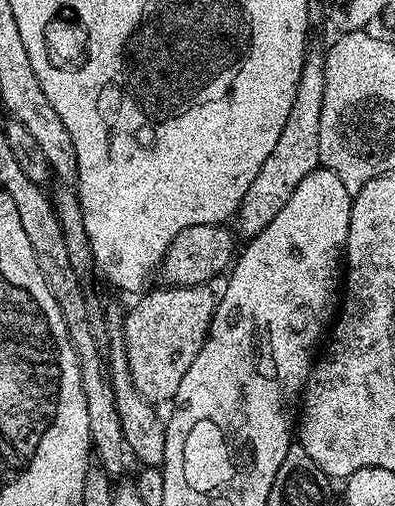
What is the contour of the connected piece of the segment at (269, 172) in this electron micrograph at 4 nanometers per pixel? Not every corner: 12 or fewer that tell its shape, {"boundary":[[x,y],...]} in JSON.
{"boundary":[[311,50],[276,149],[238,206],[258,235],[319,170],[325,57]]}

